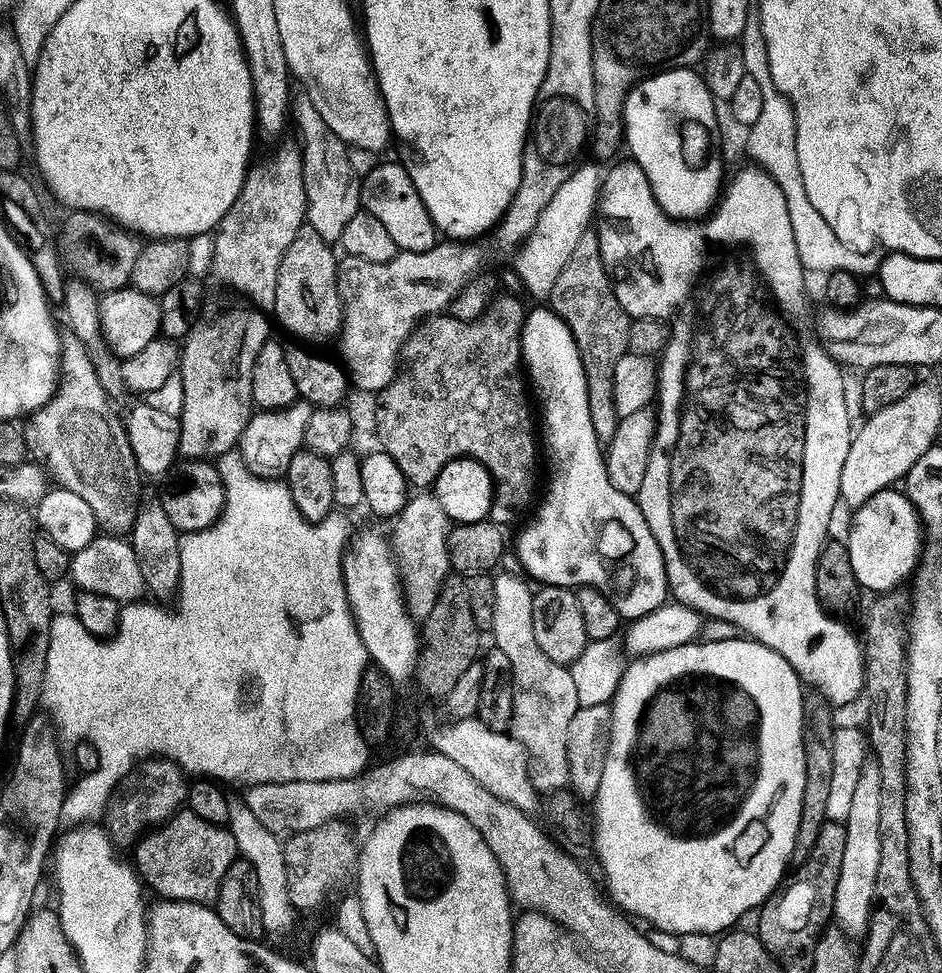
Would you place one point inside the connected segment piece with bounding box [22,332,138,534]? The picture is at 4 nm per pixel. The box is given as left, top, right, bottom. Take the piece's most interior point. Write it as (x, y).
(71, 436)

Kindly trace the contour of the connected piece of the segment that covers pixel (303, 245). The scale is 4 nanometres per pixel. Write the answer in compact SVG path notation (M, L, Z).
M305 226L294 234L294 242L286 246L282 262L276 275L274 290L274 320L281 324L292 336L305 340L308 344L328 344L337 339L343 326L343 302L340 301L339 288L336 285L338 256L332 253L333 247L316 233L312 227Z

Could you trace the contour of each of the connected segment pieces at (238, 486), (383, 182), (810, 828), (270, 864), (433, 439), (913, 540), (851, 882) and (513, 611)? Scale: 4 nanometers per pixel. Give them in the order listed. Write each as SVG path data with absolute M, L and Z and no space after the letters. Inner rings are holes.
M235 451L226 452L219 457L218 467L220 470L222 482L225 486L225 504L224 508L217 518L215 524L208 529L202 529L196 532L185 532L180 538L180 587L178 589L178 597L180 596L180 605L176 608L176 613L172 613L170 609L163 608L163 603L152 602L156 604L140 604L141 602L125 603L120 610L120 623L111 638L91 636L86 630L86 626L82 626L82 622L78 622L75 614L68 616L53 615L52 625L50 626L50 642L48 643L48 653L46 654L46 674L44 675L44 691L42 693L43 707L52 708L50 711L51 719L54 721L57 729L66 730L70 735L81 735L84 740L89 740L98 748L98 758L101 762L98 764L98 770L93 773L86 773L79 777L77 784L67 789L64 797L64 814L63 819L68 822L92 822L97 818L103 817L109 805L113 793L118 785L129 773L133 771L141 762L153 757L161 757L166 760L172 760L179 764L185 773L191 774L196 778L211 778L217 782L225 782L224 780L241 780L244 786L253 784L265 784L266 782L290 782L292 781L332 781L344 780L348 776L354 776L357 772L363 772L368 760L368 743L364 739L363 731L359 725L359 715L356 710L358 686L360 679L364 673L366 665L369 663L368 651L362 642L361 636L358 634L356 620L353 618L352 607L349 605L348 595L346 594L346 586L344 580L344 549L348 545L350 539L350 531L348 532L348 524L340 517L340 514L333 514L326 517L322 522L312 524L309 520L304 520L302 514L298 514L298 506L294 506L294 498L292 492L288 489L287 483L283 479L280 480L263 480L263 475L257 474L250 470L249 466L244 463ZM336 700L336 704L341 708L342 713L330 710L332 701Z
M399 162L393 164L377 163L376 168L370 170L360 181L360 203L363 211L374 214L382 226L386 226L386 231L390 233L390 238L394 238L397 249L401 252L425 252L430 250L438 242L438 229L430 218L422 198L418 198L418 190L414 190L414 182L410 182L410 174L406 174L404 165Z
M812 690L804 698L804 765L806 766L806 786L802 794L802 814L798 822L796 852L811 853L814 842L823 826L826 810L826 794L830 790L830 774L834 774L834 738L832 737L838 721L832 717L833 705L819 692Z
M230 799L230 818L226 825L236 842L236 851L243 859L252 863L256 872L256 880L260 886L260 909L262 910L262 926L264 936L288 936L296 924L298 910L290 902L288 883L286 882L286 858L284 844L281 837L271 832L253 814L250 806L246 806L243 799Z
M497 295L490 300L487 308L480 316L473 320L460 321L449 314L430 316L426 320L420 321L416 328L404 343L404 348L400 352L400 359L396 370L396 377L384 387L378 394L380 400L376 404L376 436L380 439L379 447L398 464L398 468L405 475L406 480L413 489L424 490L435 485L438 474L446 462L456 460L460 456L469 456L471 460L476 460L485 470L492 475L494 485L494 496L498 501L493 503L490 519L495 524L509 526L516 520L519 512L529 511L528 503L532 500L532 491L536 488L536 436L538 440L538 428L532 425L532 408L528 405L528 396L524 393L526 386L526 376L522 371L522 359L520 352L520 335L523 332L523 324L526 315L526 307L516 296Z
M895 487L885 488L851 513L852 525L848 528L848 536L846 535L850 566L854 566L856 581L860 583L861 589L868 591L869 588L872 594L899 589L903 585L900 583L915 573L922 555L922 525L919 516L916 515L916 507L908 501L903 491L896 491Z
M874 760L865 761L859 772L858 783L851 794L850 813L844 821L846 845L840 859L839 878L832 898L832 918L835 925L851 940L860 940L867 935L872 911L874 882L877 881L879 851L879 795L881 778Z
M512 572L492 576L494 614L490 635L496 639L495 647L506 654L512 672L510 735L523 746L528 756L530 782L537 793L547 794L568 788L570 762L566 762L566 733L570 731L570 718L574 718L580 704L570 668L548 658L534 638L531 605L534 592L532 588L528 589L529 581L523 575L520 576Z

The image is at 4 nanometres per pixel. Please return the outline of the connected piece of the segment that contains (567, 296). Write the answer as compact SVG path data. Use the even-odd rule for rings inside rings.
M584 231L574 250L570 250L570 258L566 258L566 266L562 266L562 272L552 287L550 308L564 320L570 334L576 339L588 383L590 418L597 438L602 444L607 444L614 436L618 421L612 397L614 368L615 363L628 352L630 317L626 310L622 310L618 294L614 294L614 286L602 262L600 243L595 231Z

